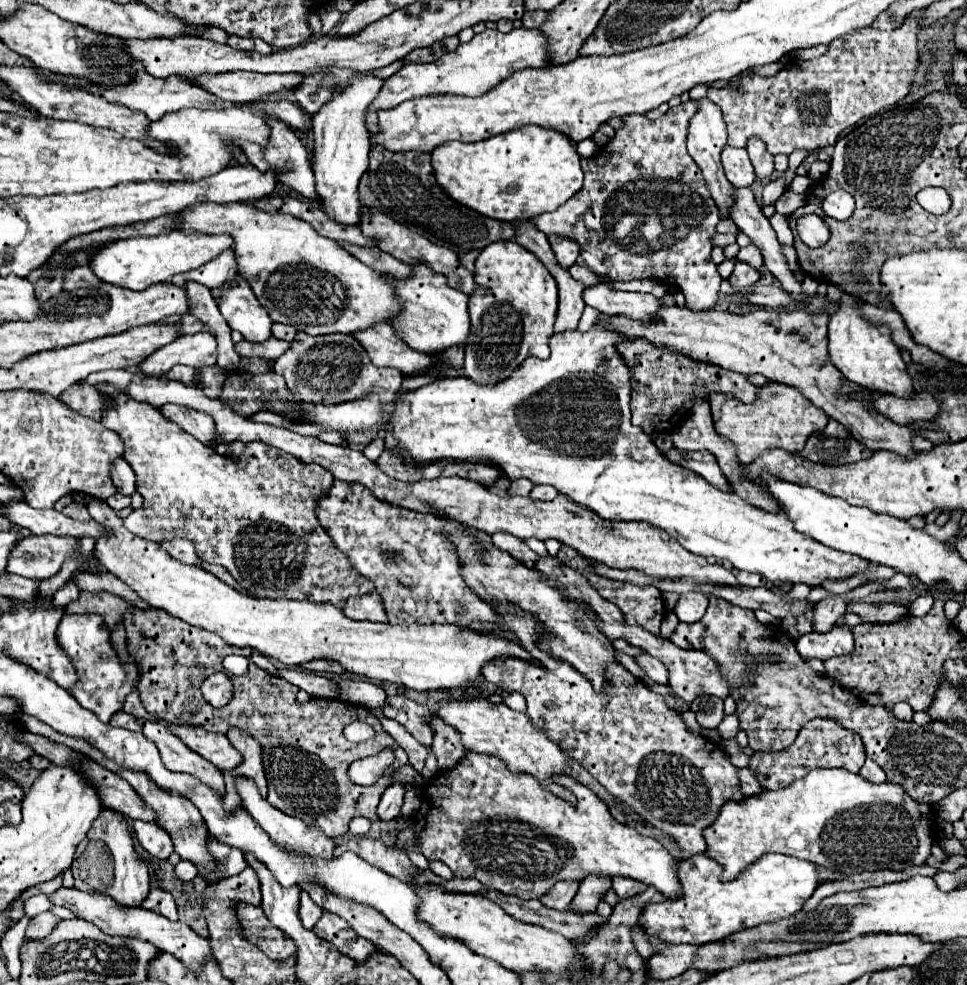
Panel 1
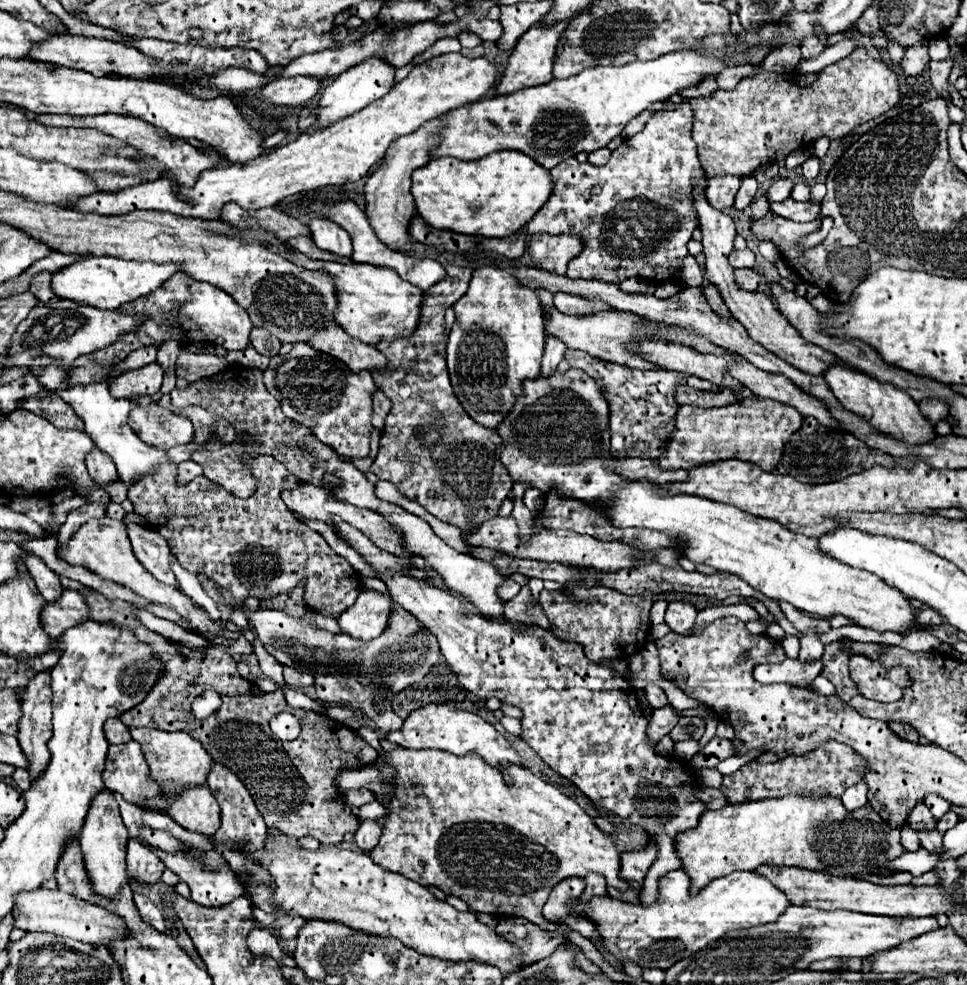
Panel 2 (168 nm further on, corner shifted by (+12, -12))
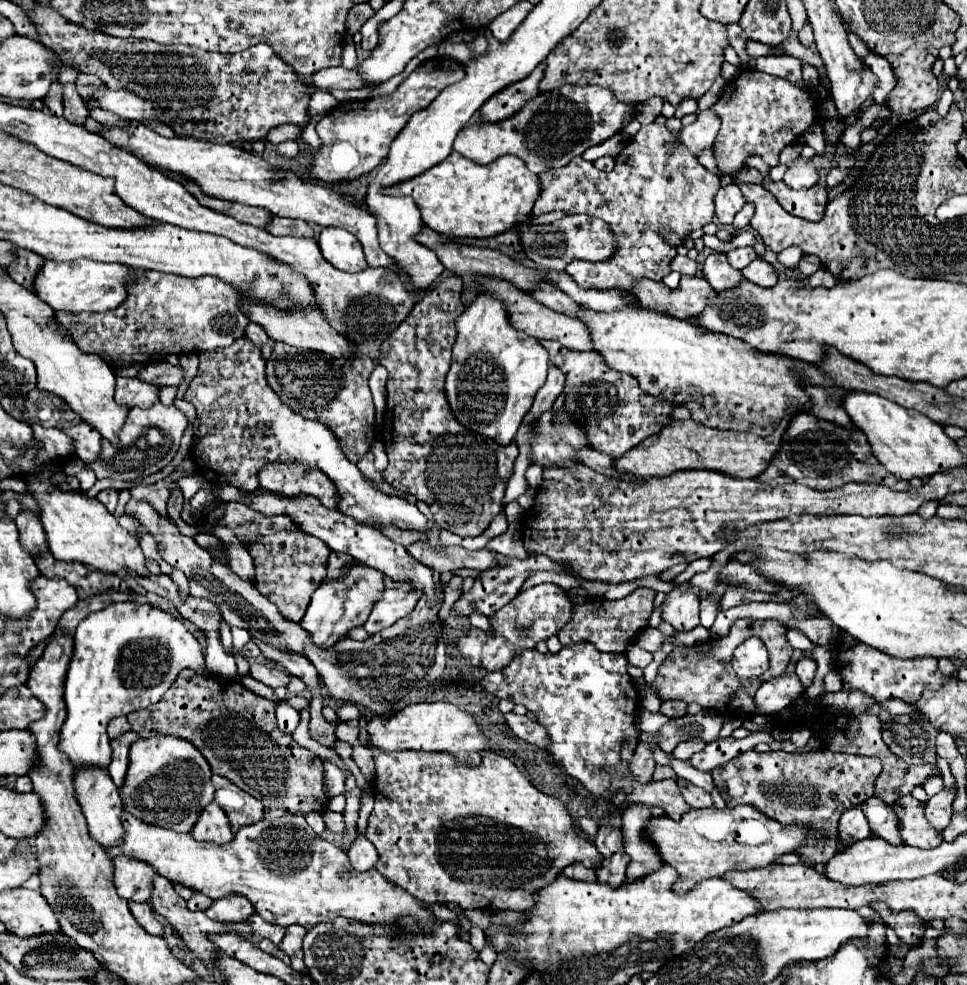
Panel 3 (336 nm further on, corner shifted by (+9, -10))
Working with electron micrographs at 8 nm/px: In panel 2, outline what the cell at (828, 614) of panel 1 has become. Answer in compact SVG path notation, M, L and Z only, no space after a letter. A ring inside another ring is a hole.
M813 628L803 632L799 640L801 640L799 660L819 660L823 656L823 642L819 640L819 634Z

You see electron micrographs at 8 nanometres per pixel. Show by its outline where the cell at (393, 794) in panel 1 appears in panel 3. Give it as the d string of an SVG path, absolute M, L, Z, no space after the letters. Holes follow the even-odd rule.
M356 838L352 848L348 850L348 858L352 862L352 868L356 868L358 872L366 872L368 868L372 870L378 862L378 856L376 856L376 848L366 840L366 838Z

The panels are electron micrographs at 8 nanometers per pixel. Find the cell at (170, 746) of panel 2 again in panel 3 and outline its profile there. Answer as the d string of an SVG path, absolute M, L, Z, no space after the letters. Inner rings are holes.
M152 736L132 744L128 754L128 774L120 788L124 810L152 826L170 828L176 832L190 832L200 816L200 810L214 798L210 782L212 770L206 758L186 740L176 736Z

